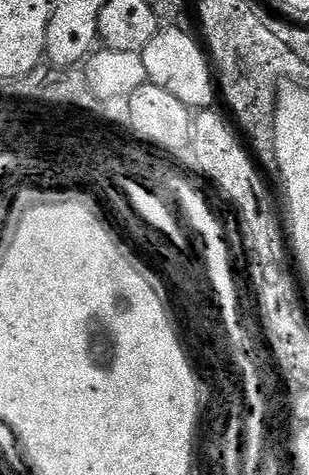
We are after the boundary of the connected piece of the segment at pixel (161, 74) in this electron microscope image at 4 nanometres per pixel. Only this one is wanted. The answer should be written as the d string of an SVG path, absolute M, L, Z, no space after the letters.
M170 27L158 30L157 36L145 46L141 56L147 69L148 82L167 89L171 97L179 97L179 101L191 109L205 109L201 107L211 106L213 95L215 99L215 75L202 44L191 36L189 31Z

